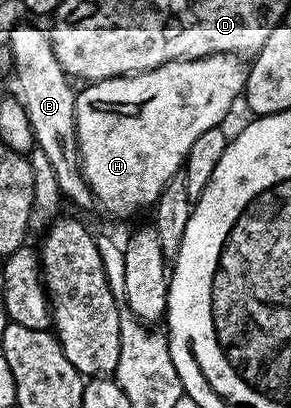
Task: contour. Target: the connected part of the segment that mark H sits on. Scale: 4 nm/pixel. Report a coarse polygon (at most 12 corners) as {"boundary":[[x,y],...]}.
{"boundary":[[235,54],[76,95],[80,170],[113,218],[152,207],[242,97]]}

